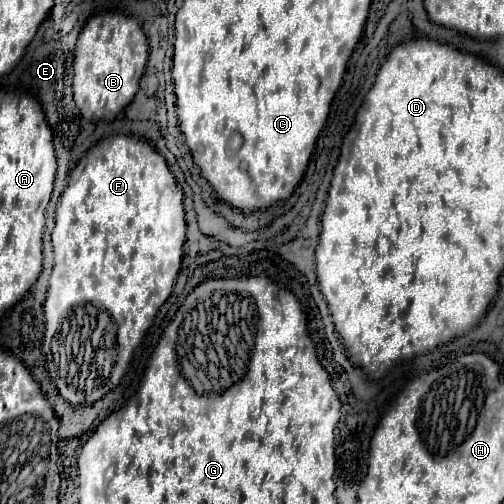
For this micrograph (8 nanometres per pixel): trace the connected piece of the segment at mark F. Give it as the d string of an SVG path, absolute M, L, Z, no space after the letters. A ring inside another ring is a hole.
M112 135L100 139L94 147L86 151L86 155L76 163L76 167L70 171L68 185L60 197L60 205L56 207L56 227L52 233L54 243L54 269L50 275L50 287L48 287L48 299L46 299L46 335L42 341L42 351L46 355L48 373L54 385L58 387L60 395L72 403L72 405L90 405L98 399L102 399L110 389L114 389L122 375L128 369L128 363L132 359L134 349L140 345L142 335L152 325L158 309L168 299L172 285L178 277L180 263L182 263L182 247L186 241L186 219L184 219L184 191L170 173L164 157L150 145L146 139L136 139L134 135Z

